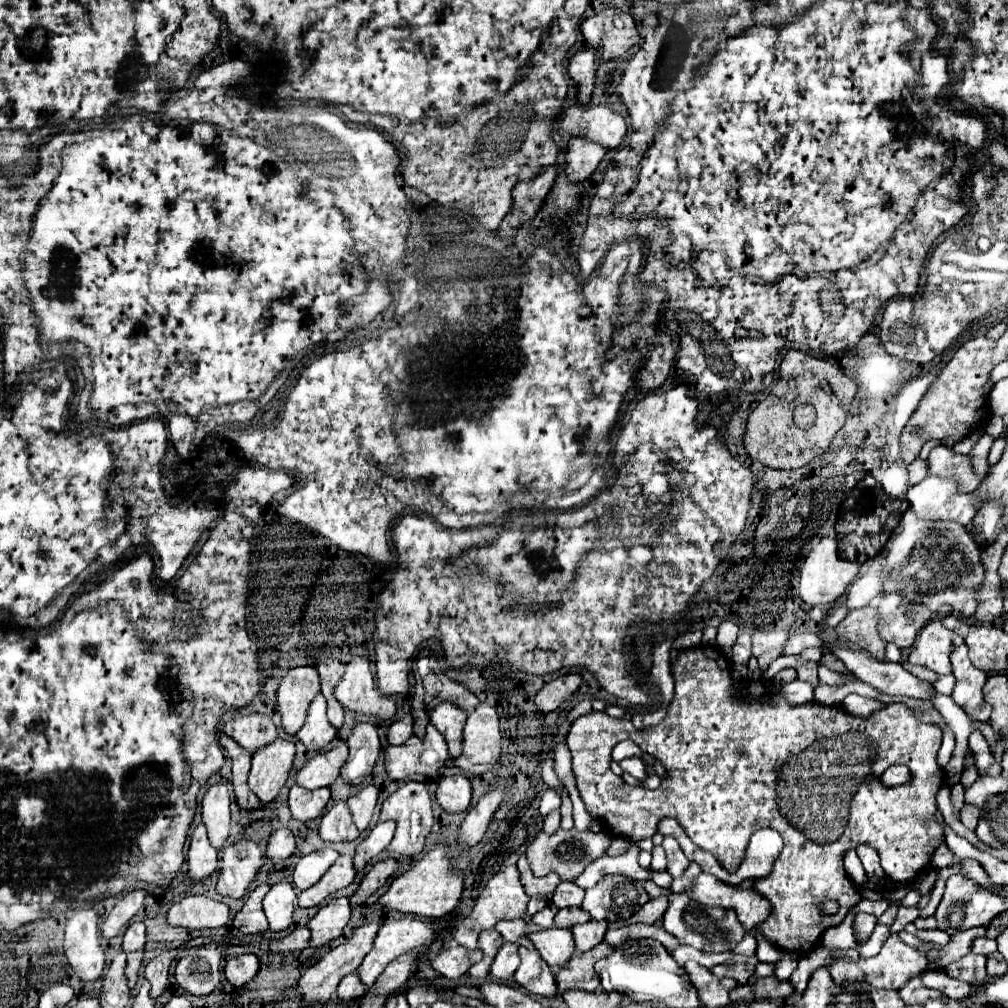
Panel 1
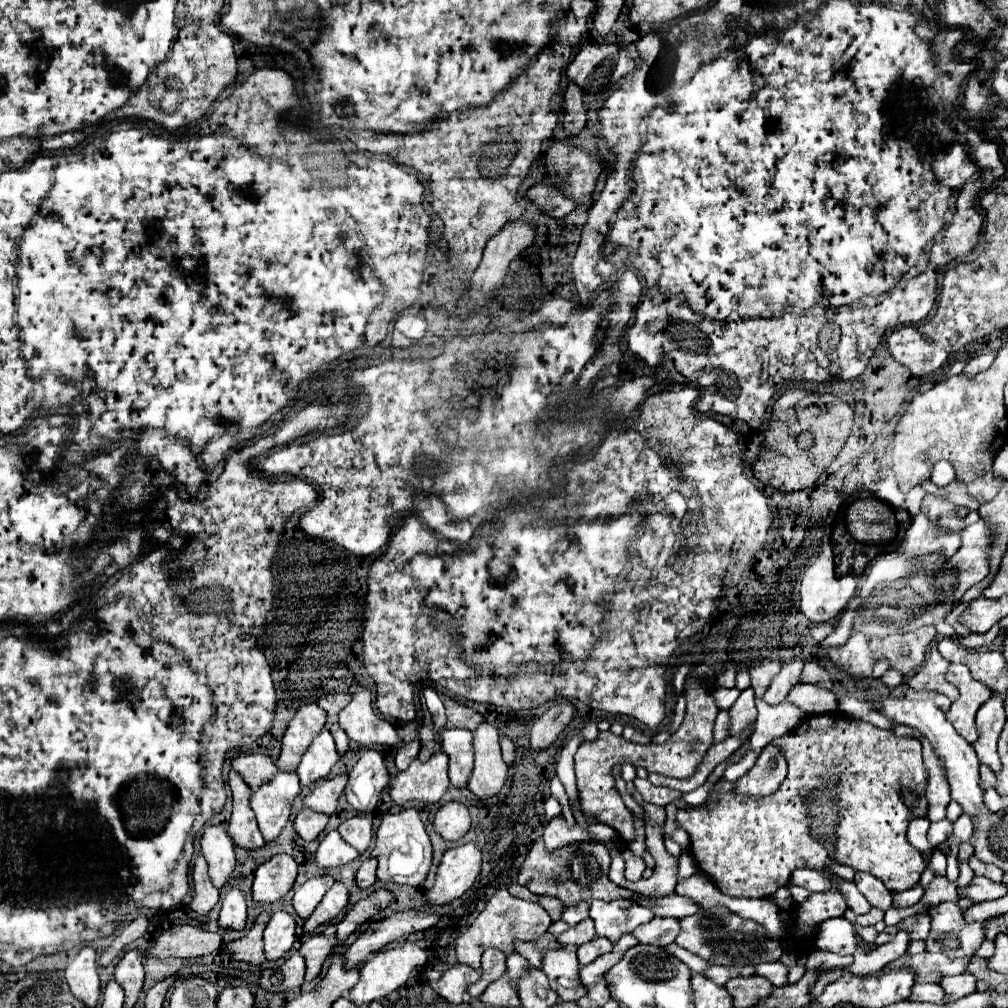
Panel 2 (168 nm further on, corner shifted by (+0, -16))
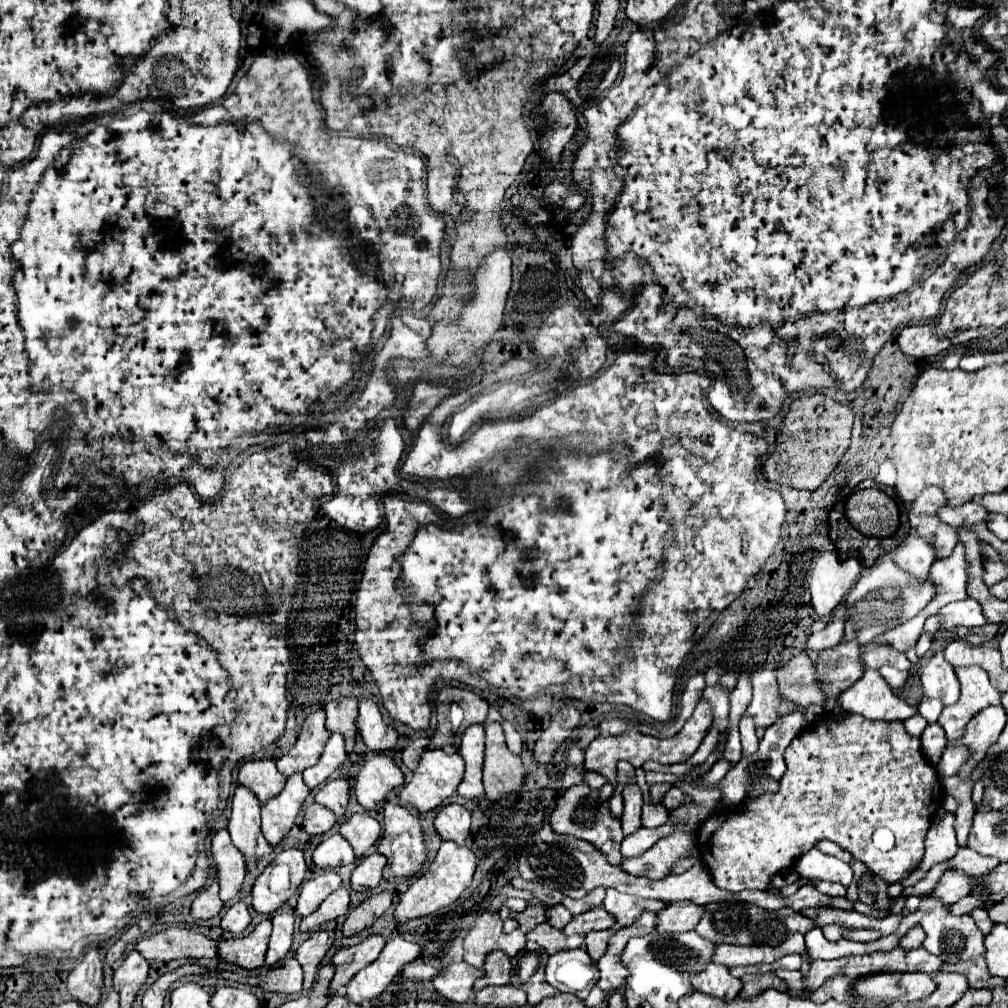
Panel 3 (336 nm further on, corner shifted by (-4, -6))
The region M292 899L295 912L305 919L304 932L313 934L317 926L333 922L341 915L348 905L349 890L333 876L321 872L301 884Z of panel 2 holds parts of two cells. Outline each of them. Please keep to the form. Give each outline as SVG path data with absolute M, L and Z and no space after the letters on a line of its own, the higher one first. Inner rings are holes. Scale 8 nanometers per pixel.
M323 872L314 875L314 877L309 877L305 884L301 884L295 890L295 896L292 898L292 906L295 908L297 915L303 919L311 916L323 896L335 883L336 880L333 876Z
M336 882L323 896L311 916L306 917L305 924L303 924L304 932L313 934L317 926L333 922L348 905L348 900L349 890L347 890L347 886L342 882Z

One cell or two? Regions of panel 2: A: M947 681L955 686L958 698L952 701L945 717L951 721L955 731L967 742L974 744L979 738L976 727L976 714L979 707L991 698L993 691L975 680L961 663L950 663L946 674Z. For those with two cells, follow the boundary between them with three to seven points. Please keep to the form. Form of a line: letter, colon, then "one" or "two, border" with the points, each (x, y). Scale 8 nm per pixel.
A: one

